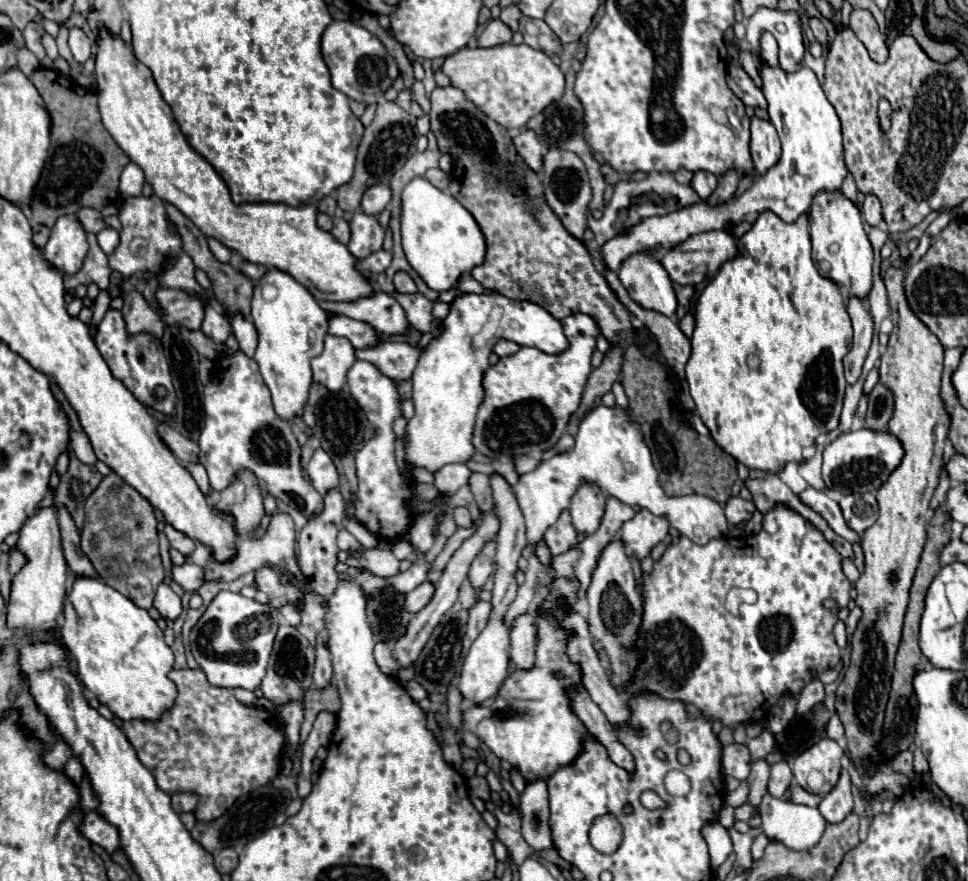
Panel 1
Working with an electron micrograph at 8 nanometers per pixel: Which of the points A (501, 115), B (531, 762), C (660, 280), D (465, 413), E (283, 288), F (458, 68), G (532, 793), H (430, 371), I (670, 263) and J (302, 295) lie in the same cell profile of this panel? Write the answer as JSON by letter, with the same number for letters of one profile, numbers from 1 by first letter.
{"A":1,"B":2,"C":3,"D":4,"E":5,"F":1,"G":6,"H":4,"I":7,"J":5}

